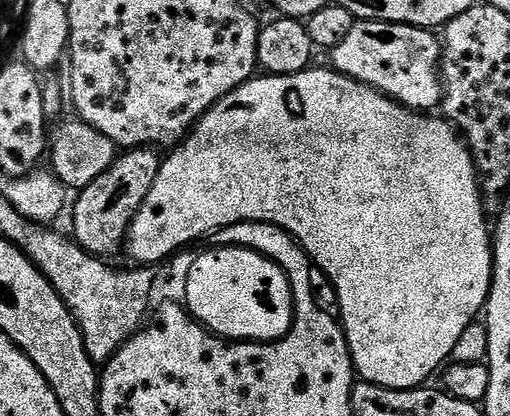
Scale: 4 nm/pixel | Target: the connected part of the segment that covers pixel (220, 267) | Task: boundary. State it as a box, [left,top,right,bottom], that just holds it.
[190,246,294,338]

